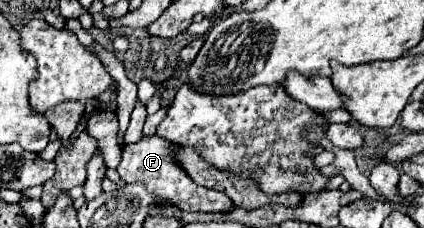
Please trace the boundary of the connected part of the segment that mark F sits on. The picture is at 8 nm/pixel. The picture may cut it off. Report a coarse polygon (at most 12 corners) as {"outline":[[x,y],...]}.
{"outline":[[173,143],[123,147],[121,181],[141,181],[181,211],[227,211],[231,199],[195,185]]}

